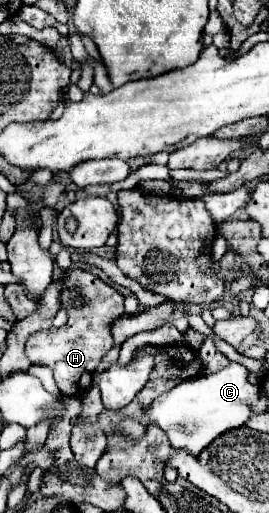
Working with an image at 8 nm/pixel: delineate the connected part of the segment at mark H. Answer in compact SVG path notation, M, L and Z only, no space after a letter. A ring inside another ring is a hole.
M66 269L58 283L62 285L60 303L68 313L68 323L34 333L26 341L26 357L34 365L50 367L64 395L80 395L90 387L92 373L114 343L110 337L110 323L124 313L124 297L86 269Z

